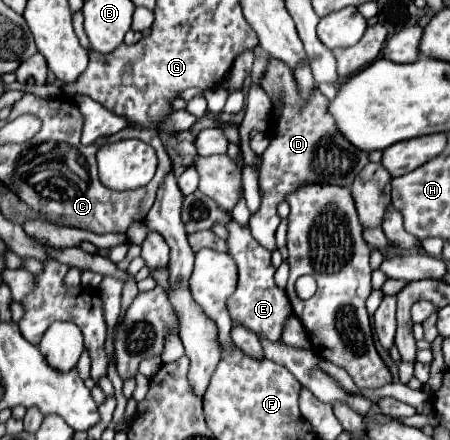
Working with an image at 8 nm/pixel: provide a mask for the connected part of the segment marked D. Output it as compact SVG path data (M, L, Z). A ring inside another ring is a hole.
M269 60L267 72L263 78L263 90L269 94L273 100L281 100L281 110L279 110L279 122L273 126L273 140L269 148L263 154L263 166L259 172L259 184L263 190L261 196L261 208L257 214L251 216L249 228L253 238L267 248L269 252L275 252L273 248L273 236L279 226L279 216L277 216L277 204L285 200L289 192L293 192L297 186L303 182L327 182L327 184L339 184L339 186L351 186L359 170L369 162L367 152L357 150L351 146L335 126L333 116L327 112L329 100L319 92L313 90L311 100L305 104L299 98L299 90L293 78L293 72L283 66L283 62Z

